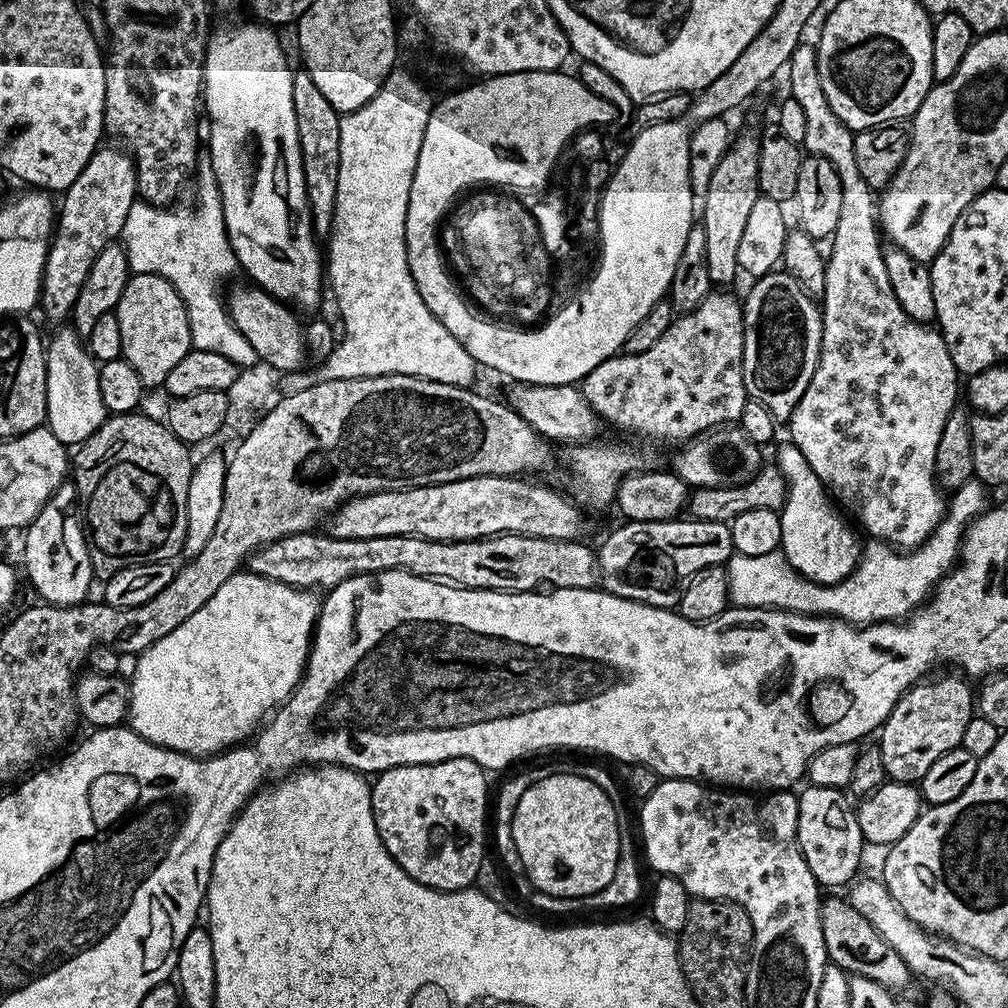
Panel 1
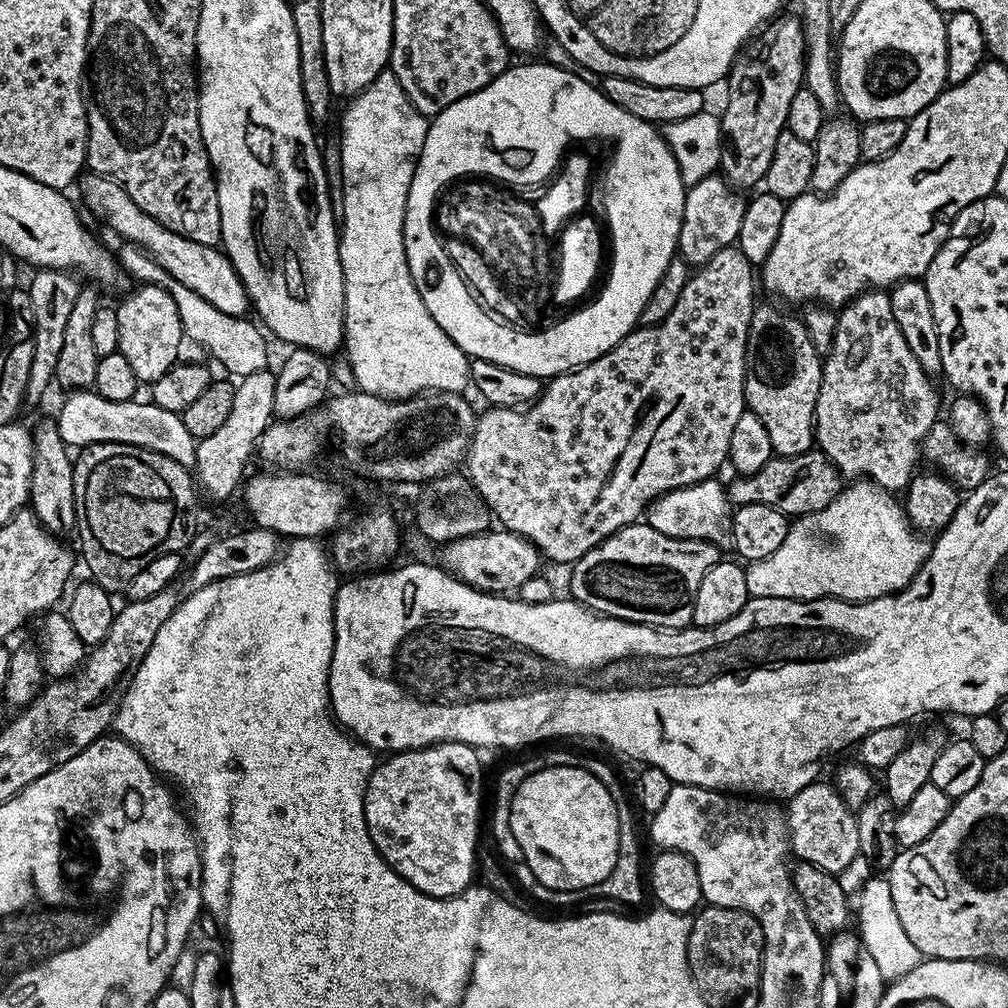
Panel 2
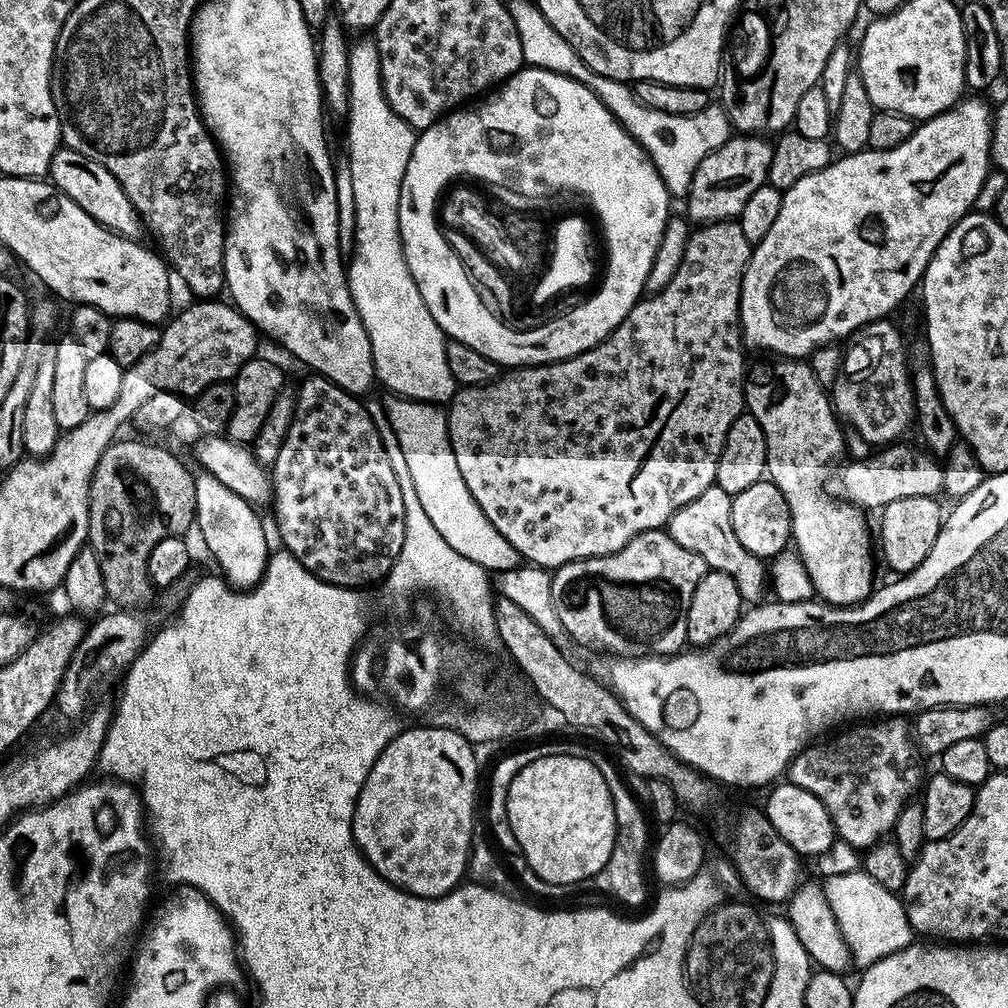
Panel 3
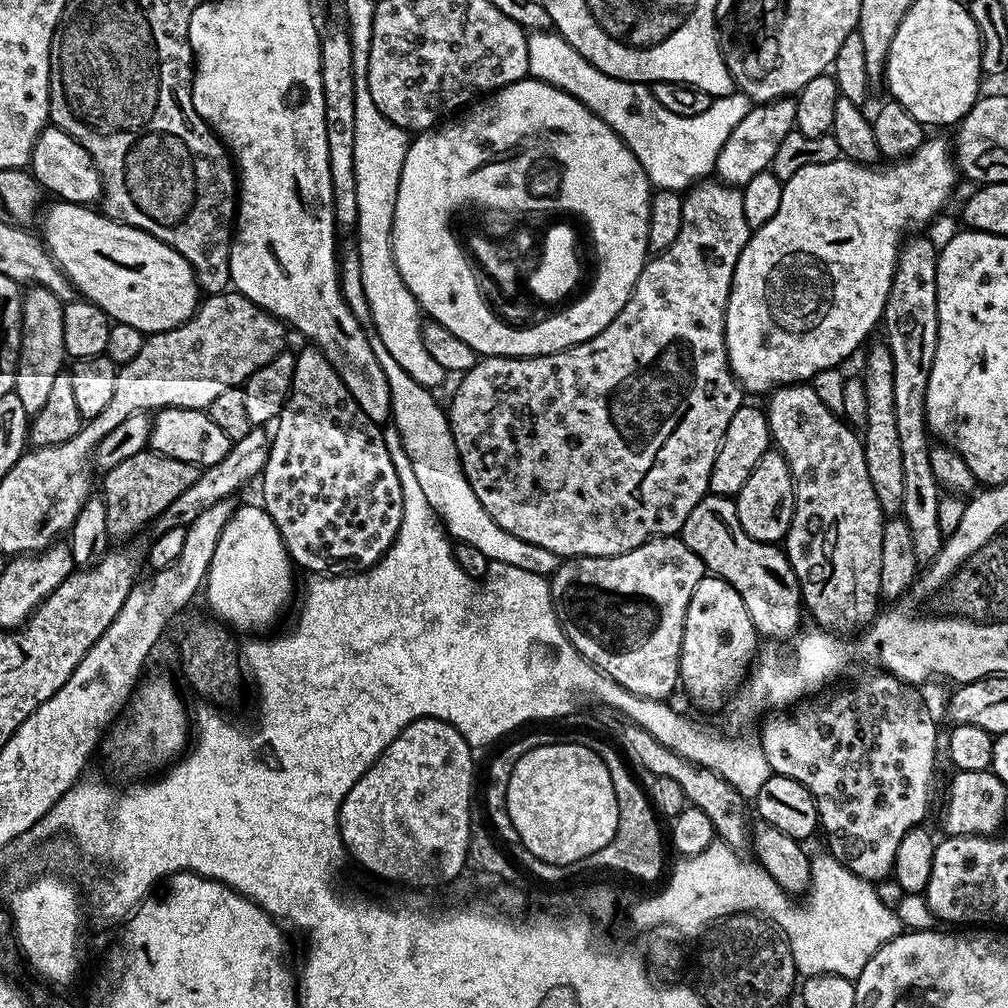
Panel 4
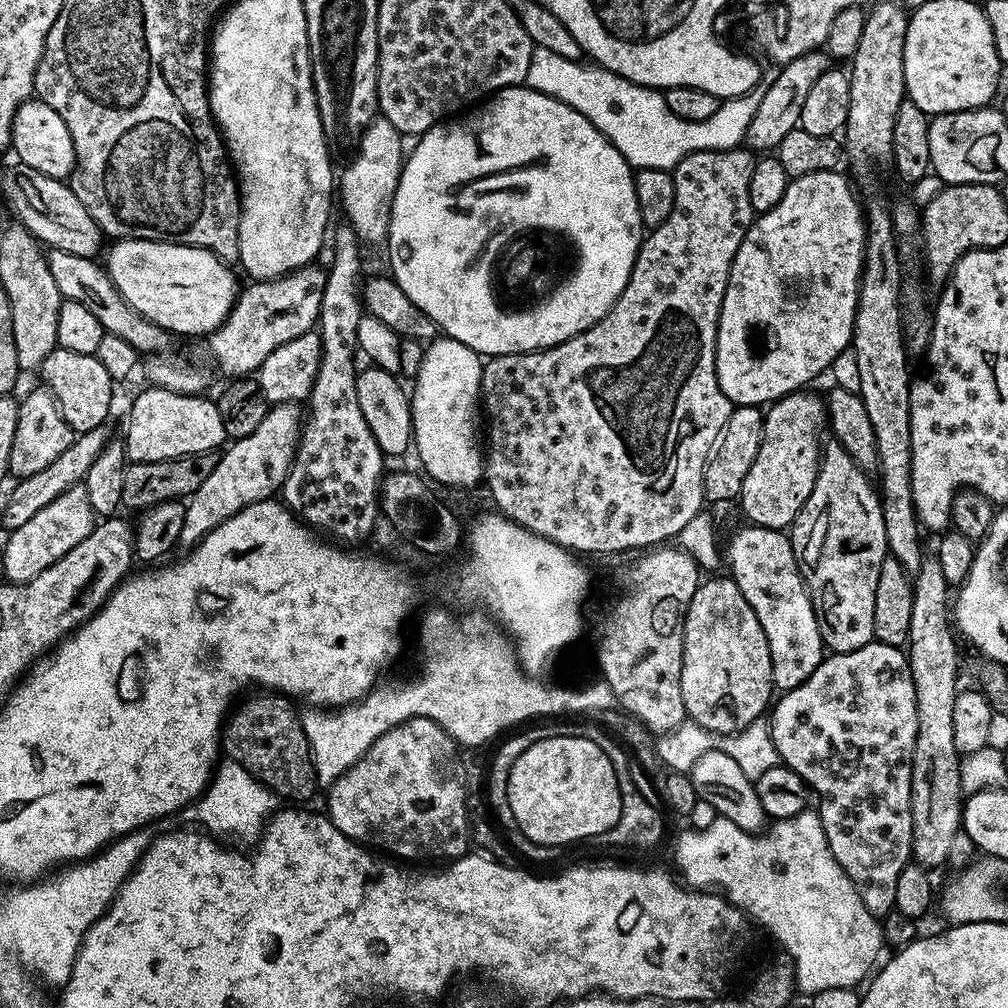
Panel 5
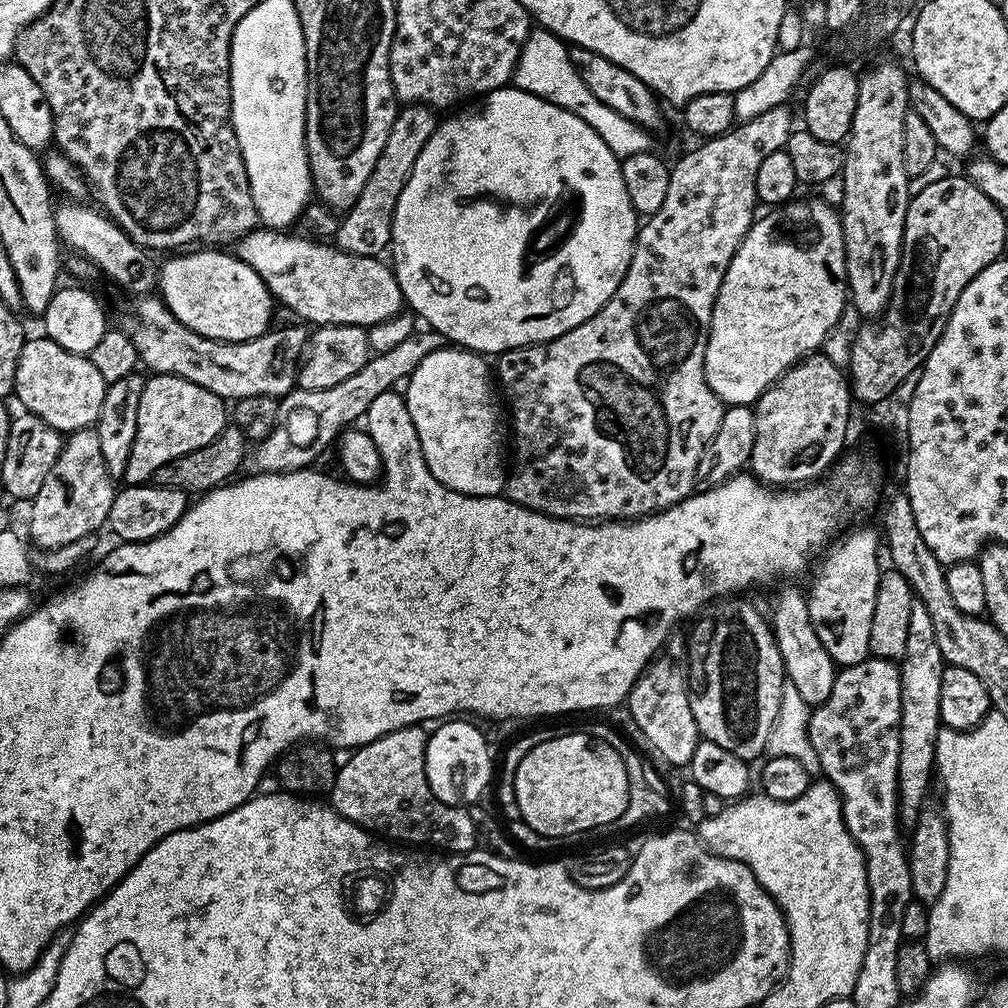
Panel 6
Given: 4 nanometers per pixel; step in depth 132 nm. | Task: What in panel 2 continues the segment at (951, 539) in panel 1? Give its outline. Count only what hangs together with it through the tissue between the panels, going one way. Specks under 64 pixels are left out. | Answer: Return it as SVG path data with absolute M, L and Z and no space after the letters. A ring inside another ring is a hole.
M867 478L857 479L855 482L843 489L839 496L836 496L829 502L829 504L822 510L817 512L810 512L806 517L808 528L799 528L799 523L792 522L788 525L788 533L782 542L782 546L778 546L778 550L774 550L774 554L770 554L761 560L753 560L744 568L746 574L746 590L749 597L757 596L758 598L790 598L791 600L822 600L831 598L834 600L850 600L859 602L862 600L873 600L874 598L882 598L883 596L890 596L901 590L916 577L918 571L925 562L928 561L928 553L930 551L930 544L921 533L917 532L911 524L908 523L908 518L904 514L901 501L897 499L893 493L889 492L887 488L878 486L875 482Z

